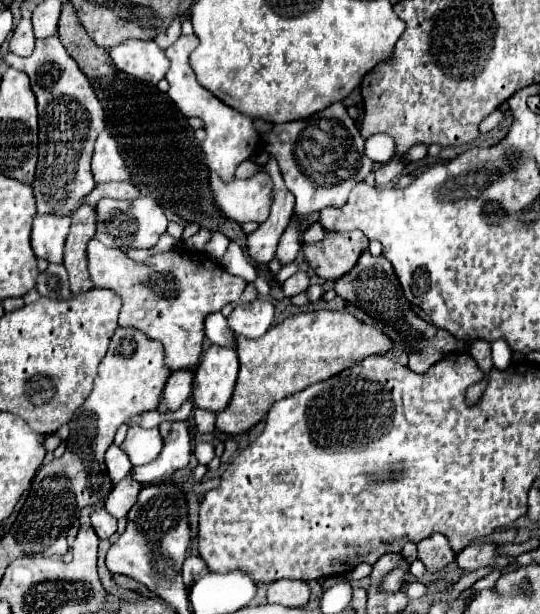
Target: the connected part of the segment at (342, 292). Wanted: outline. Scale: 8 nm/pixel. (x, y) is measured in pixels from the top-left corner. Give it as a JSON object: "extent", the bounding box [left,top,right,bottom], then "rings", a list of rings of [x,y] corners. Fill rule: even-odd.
{"extent":[334,251,466,371],"rings":[[[364,251],[362,257],[358,259],[356,267],[348,275],[344,275],[344,277],[340,277],[336,281],[334,291],[342,299],[346,299],[346,301],[354,303],[356,307],[360,307],[362,311],[366,311],[374,321],[392,327],[402,337],[404,349],[406,349],[406,353],[410,357],[408,367],[412,371],[426,371],[432,363],[440,361],[446,353],[466,351],[464,341],[456,339],[446,329],[440,329],[434,323],[428,323],[428,321],[420,319],[414,313],[410,301],[404,297],[404,291],[402,291],[402,287],[398,283],[398,277],[394,273],[392,263],[388,259],[384,259],[384,257],[372,257],[370,251]]]}

